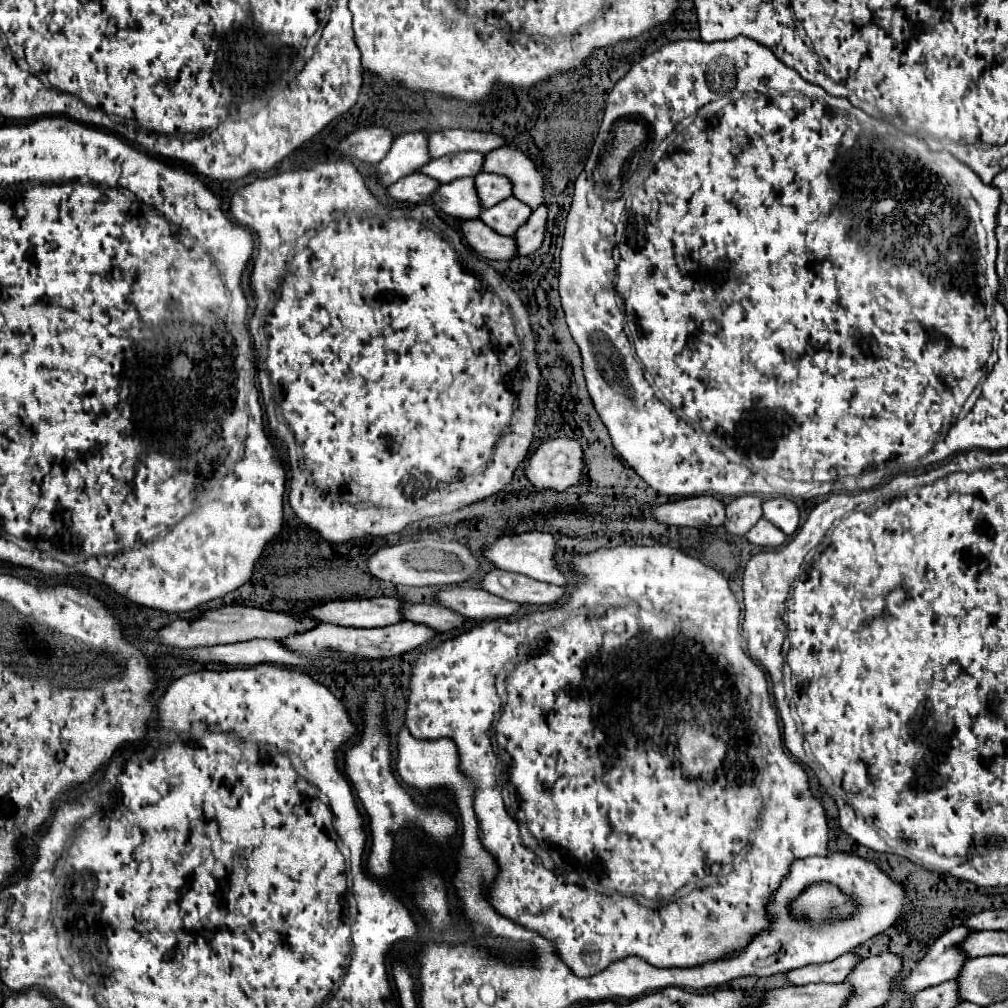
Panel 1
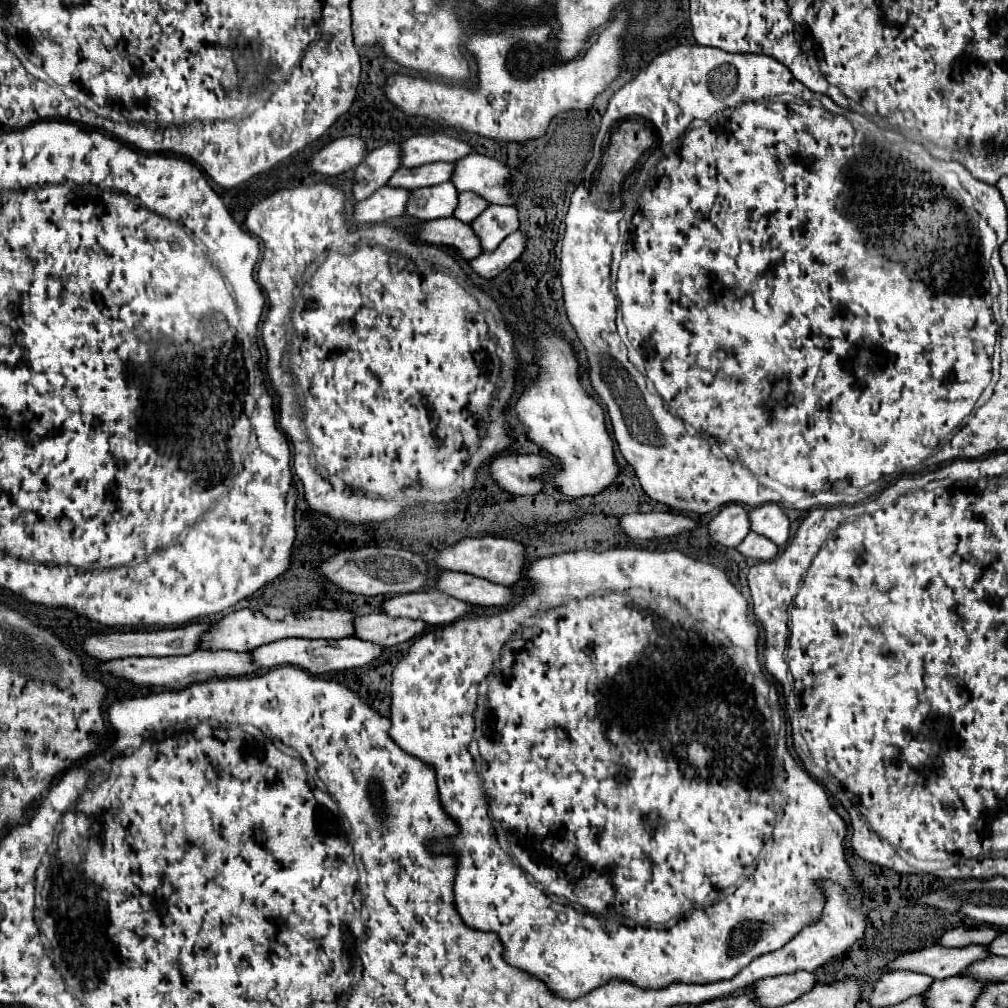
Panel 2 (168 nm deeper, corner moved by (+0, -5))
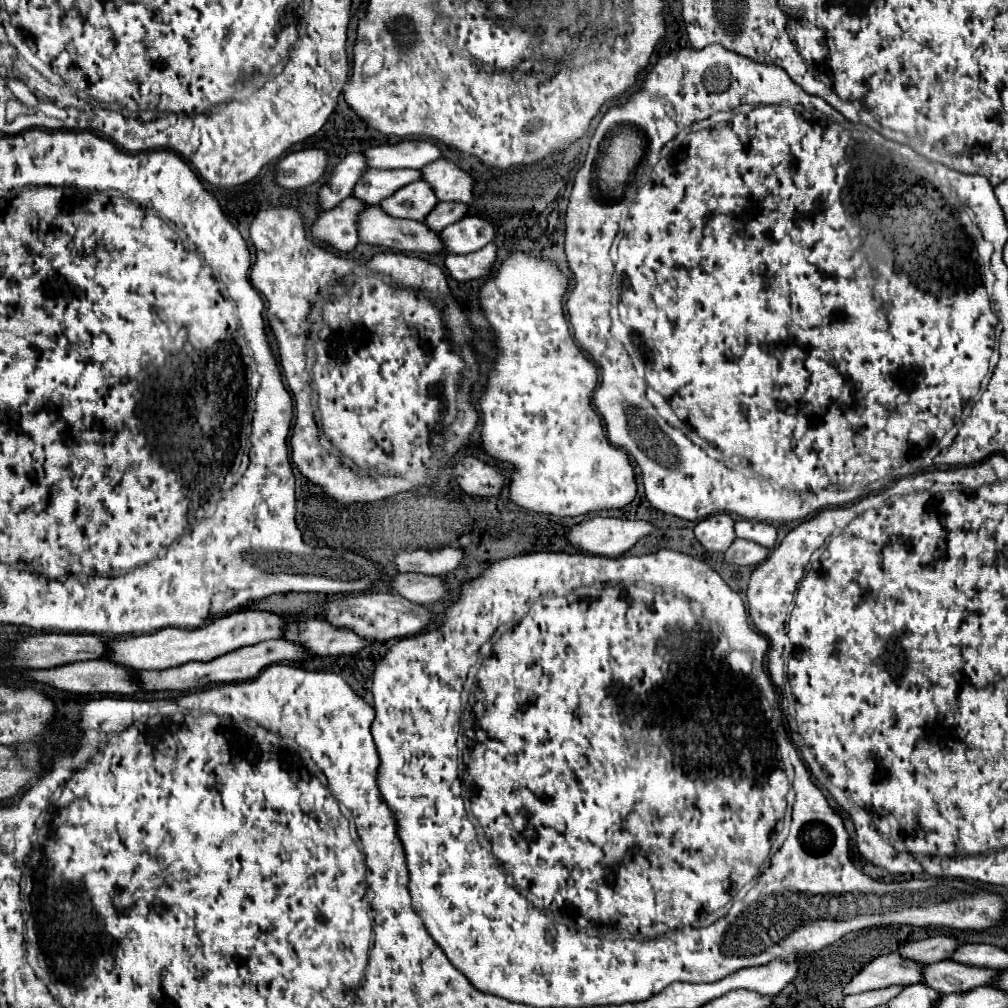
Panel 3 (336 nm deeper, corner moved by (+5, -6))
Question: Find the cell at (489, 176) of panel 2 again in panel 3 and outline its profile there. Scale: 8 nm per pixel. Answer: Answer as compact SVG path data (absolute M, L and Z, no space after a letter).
M440 158L422 168L424 180L434 188L440 202L466 202L474 200L474 178L464 172L456 162Z

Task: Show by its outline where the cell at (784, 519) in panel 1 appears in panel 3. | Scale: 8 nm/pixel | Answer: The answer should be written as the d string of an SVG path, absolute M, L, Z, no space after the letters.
M738 520L736 526L736 536L744 540L752 540L756 544L766 546L768 550L774 548L776 544L776 528L770 522L760 522L760 520Z

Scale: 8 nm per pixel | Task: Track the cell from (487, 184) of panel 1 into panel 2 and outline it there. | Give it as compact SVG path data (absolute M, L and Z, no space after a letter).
M459 193L457 195L457 209L453 211L453 217L463 223L471 223L485 209L487 209L485 199L477 199L477 195L473 195L473 193Z

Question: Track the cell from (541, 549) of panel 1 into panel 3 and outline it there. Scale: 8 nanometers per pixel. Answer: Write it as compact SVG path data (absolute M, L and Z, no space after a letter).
M440 548L440 550L414 550L414 552L400 552L396 556L396 566L400 572L422 572L422 574L436 574L446 576L454 572L462 560L466 558L464 548Z

